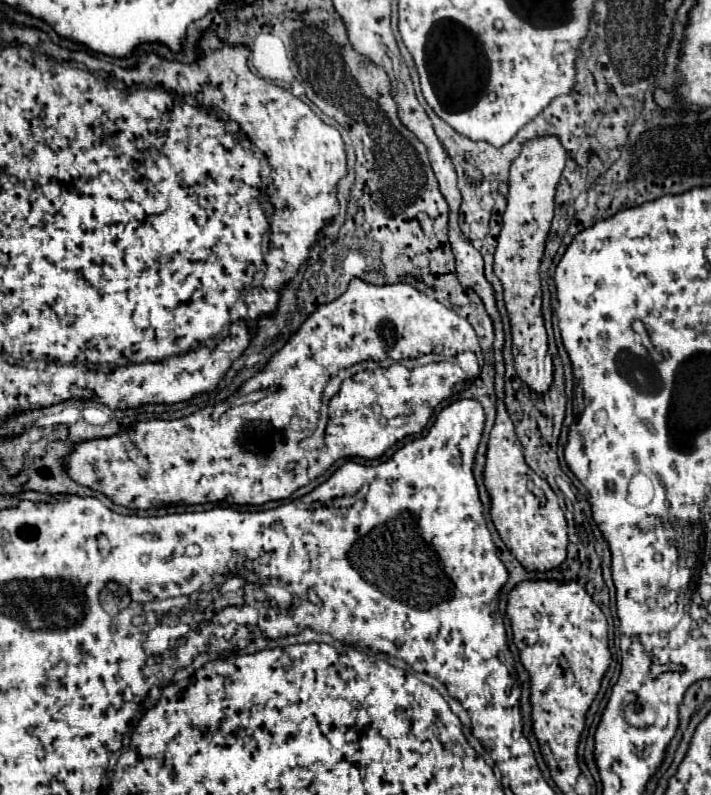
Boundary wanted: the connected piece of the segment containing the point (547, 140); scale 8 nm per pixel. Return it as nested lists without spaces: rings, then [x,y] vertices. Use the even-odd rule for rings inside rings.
[[[541,134],[527,140],[521,154],[511,164],[507,210],[495,250],[495,274],[505,290],[505,306],[511,318],[513,358],[517,376],[535,394],[545,394],[553,384],[553,360],[547,348],[547,332],[541,314],[541,278],[539,264],[545,252],[545,240],[555,212],[555,192],[567,164],[567,150],[555,134]]]

